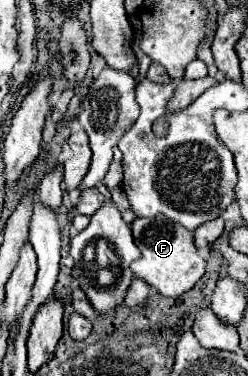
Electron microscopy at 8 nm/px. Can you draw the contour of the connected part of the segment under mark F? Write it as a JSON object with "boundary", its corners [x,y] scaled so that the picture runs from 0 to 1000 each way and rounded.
{"boundary":[[[633,569],[625,580],[544,580],[528,590],[536,633],[577,686],[528,702],[528,718],[552,739],[577,739],[657,787],[730,787],[770,771],[786,750],[827,729],[827,691],[802,681],[778,649],[778,617],[738,606],[714,590]]]}

